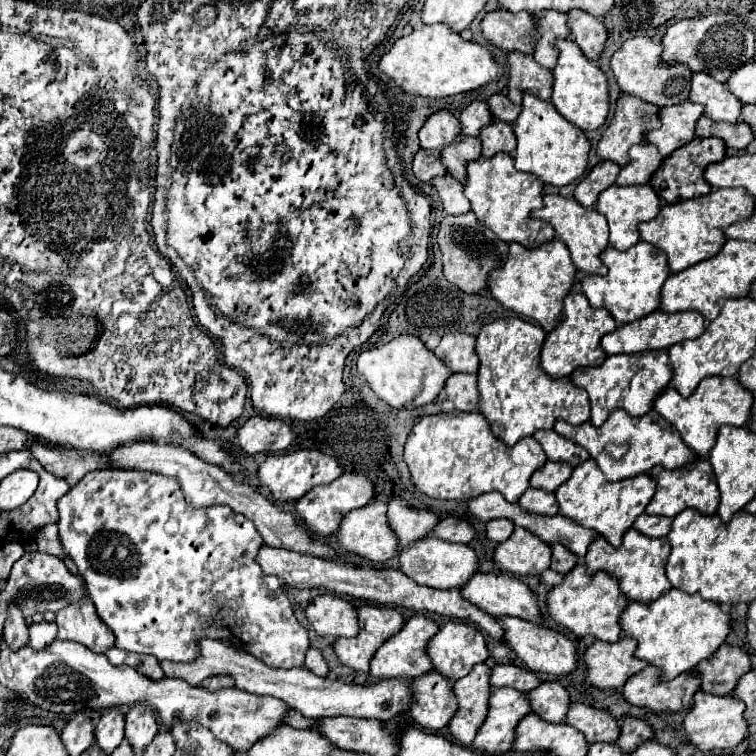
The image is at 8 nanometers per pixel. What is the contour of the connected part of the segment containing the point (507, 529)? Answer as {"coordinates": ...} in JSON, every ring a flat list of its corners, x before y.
{"coordinates":[[506,518,486,522,486,534,494,542,504,542,512,534,512,530,514,530,514,524,510,520,506,520]]}

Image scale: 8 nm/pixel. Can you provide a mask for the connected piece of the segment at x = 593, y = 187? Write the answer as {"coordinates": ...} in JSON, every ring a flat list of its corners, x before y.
{"coordinates":[[600,162,596,164,588,176,584,180,580,180,580,184,574,190,574,198,582,204,582,206,592,206,598,200,598,194,602,190,606,190,608,186,614,184,616,176,620,172,620,166,614,162]]}

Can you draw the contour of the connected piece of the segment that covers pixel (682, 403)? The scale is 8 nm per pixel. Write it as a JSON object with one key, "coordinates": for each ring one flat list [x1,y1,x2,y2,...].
{"coordinates":[[710,376,702,380,688,398,680,396,672,386,668,386,660,396,656,396,652,410,656,410,666,422,670,422,678,430,684,444,694,450,696,456,708,456,720,426,744,426,746,416,750,416,750,394,738,384,736,378]]}

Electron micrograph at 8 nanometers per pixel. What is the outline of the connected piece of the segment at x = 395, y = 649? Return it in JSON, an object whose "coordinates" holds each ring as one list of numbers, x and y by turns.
{"coordinates":[[416,614,412,618,408,618,402,626,400,632,396,632,394,636,390,636,374,654,374,658,370,660,370,676,374,676,376,680,384,680,384,678,414,678,418,674,426,674,432,670,430,658,426,656,426,644,430,640,430,636,434,636,434,632,438,632,438,624,422,614]]}

